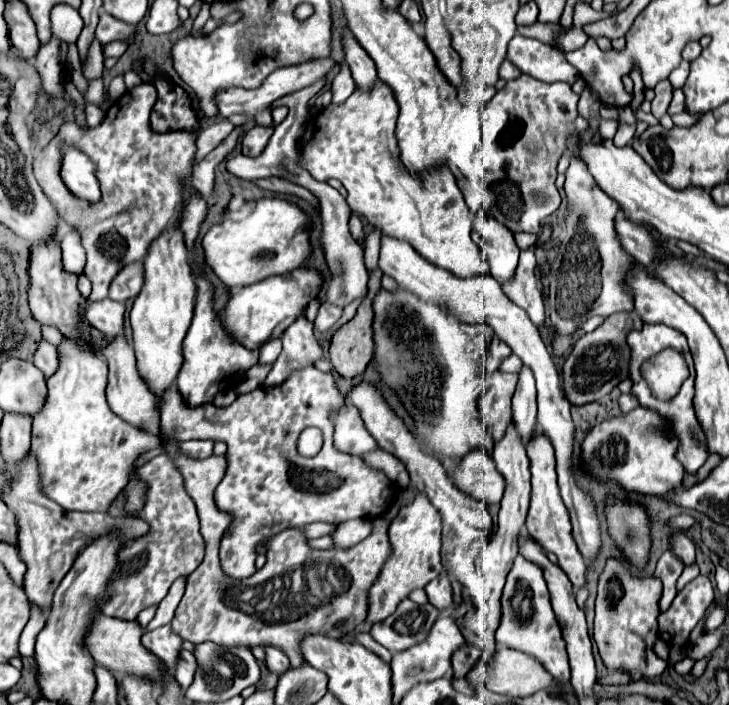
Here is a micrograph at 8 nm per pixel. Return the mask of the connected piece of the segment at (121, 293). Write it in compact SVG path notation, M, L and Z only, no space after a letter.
M141 262L131 264L131 268L123 268L123 272L119 272L119 276L115 276L115 280L111 282L109 298L117 302L125 302L129 298L135 298L141 292L141 286L143 286Z

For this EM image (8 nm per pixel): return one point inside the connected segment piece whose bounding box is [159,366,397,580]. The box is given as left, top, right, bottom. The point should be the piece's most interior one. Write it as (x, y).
(269, 487)

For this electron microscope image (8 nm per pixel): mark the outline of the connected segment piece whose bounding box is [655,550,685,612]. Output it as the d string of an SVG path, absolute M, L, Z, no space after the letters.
M665 550L657 562L657 568L655 568L655 576L663 582L663 596L661 596L661 612L663 610L669 610L675 594L677 594L677 578L681 576L683 572L683 562L675 556L673 550Z

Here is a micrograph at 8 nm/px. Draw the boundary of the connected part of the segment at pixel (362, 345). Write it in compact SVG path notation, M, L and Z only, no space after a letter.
M375 282L373 290L369 290L367 298L357 308L353 320L341 326L331 338L329 358L335 372L343 378L361 376L367 364L373 358L373 340L371 340L371 300L375 292L381 288L381 282Z

